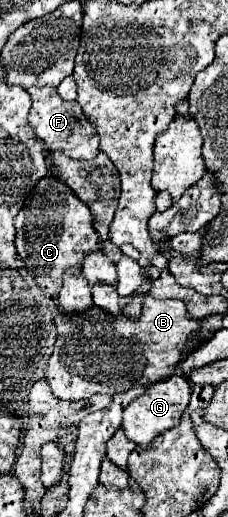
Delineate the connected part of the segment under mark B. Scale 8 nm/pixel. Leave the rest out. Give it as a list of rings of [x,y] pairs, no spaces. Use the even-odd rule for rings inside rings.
[[[149,294],[143,300],[143,314],[139,320],[129,320],[123,314],[103,314],[101,308],[93,306],[91,310],[73,318],[57,312],[55,324],[59,336],[55,342],[55,350],[47,362],[47,382],[53,394],[61,400],[85,400],[93,394],[119,394],[137,386],[147,386],[163,378],[169,378],[179,366],[183,350],[191,350],[191,346],[187,346],[187,338],[195,334],[195,330],[199,330],[199,320],[189,316],[181,300],[157,300]]]

